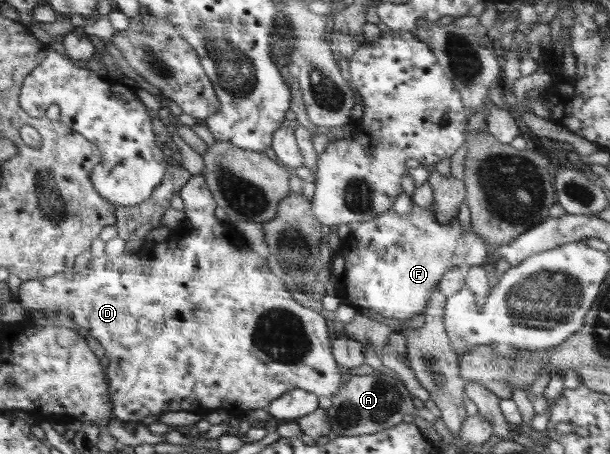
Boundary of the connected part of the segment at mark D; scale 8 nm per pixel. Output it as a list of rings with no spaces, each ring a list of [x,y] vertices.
[[[193,176],[192,180],[185,183],[180,192],[181,200],[185,203],[185,215],[188,219],[186,229],[189,230],[189,238],[181,238],[177,242],[177,250],[173,252],[173,237],[155,244],[149,254],[137,254],[128,252],[125,256],[111,256],[103,254],[96,256],[87,270],[75,273],[75,270],[63,272],[61,275],[53,276],[46,280],[34,279],[23,283],[20,291],[20,302],[27,308],[29,317],[36,321],[52,320],[55,312],[66,310],[72,314],[73,319],[79,326],[85,327],[105,348],[105,355],[110,359],[107,369],[112,388],[112,397],[115,405],[117,419],[123,421],[143,421],[149,416],[164,415],[168,412],[187,411],[201,415],[209,415],[216,411],[224,411],[232,415],[248,416],[254,410],[265,409],[273,401],[287,394],[288,391],[305,389],[307,392],[314,392],[318,397],[332,396],[341,388],[346,378],[344,369],[335,359],[332,352],[332,340],[329,339],[329,330],[325,324],[325,318],[317,314],[317,310],[302,305],[281,280],[265,264],[265,258],[261,258],[256,251],[239,250],[233,246],[227,238],[219,236],[219,219],[215,218],[215,202],[212,192],[209,192],[208,183],[204,176]]]

